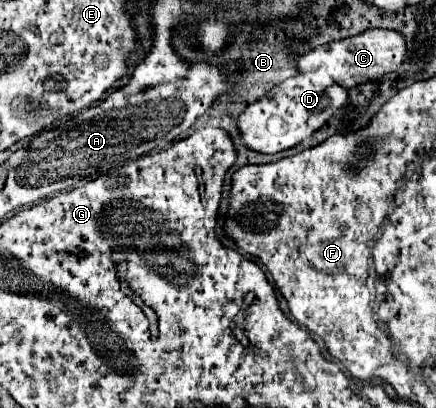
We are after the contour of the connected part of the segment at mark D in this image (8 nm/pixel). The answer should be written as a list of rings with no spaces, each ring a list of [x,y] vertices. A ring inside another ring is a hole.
[[[324,73],[294,75],[272,87],[262,99],[248,105],[238,117],[238,131],[244,147],[258,153],[280,153],[320,129],[348,99],[348,91]]]

